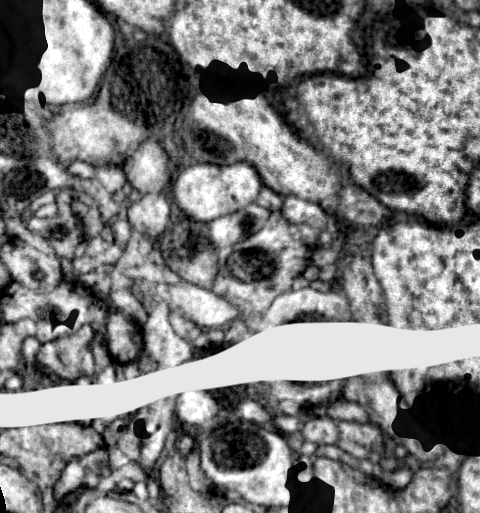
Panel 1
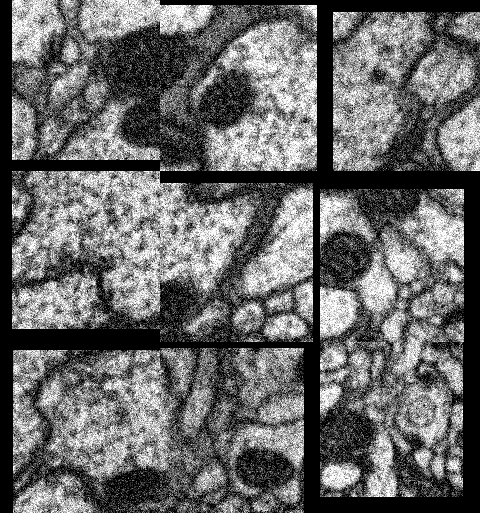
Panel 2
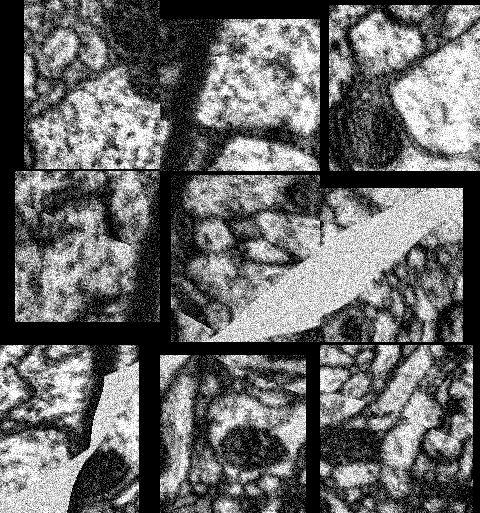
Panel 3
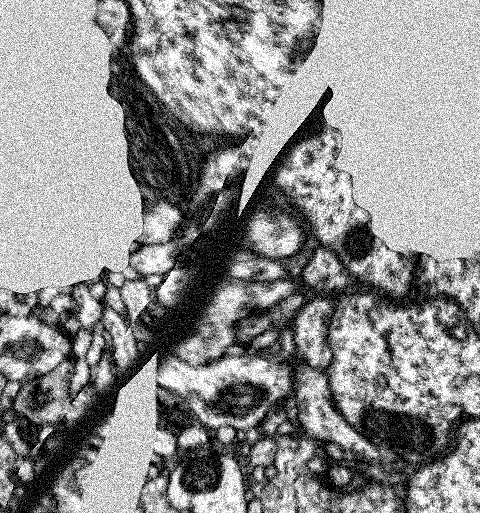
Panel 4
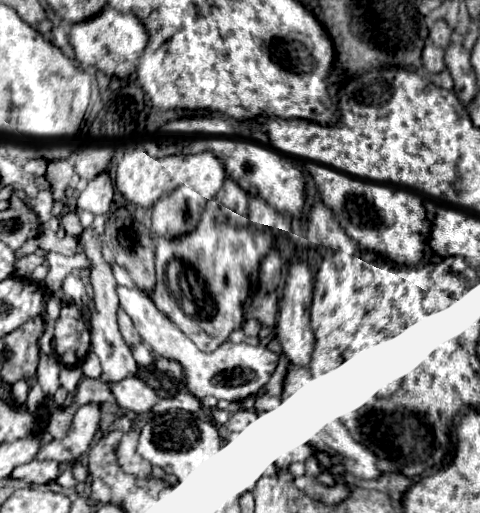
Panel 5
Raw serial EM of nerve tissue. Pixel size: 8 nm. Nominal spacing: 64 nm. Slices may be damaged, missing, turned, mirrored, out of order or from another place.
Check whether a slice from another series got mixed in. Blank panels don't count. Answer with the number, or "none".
none

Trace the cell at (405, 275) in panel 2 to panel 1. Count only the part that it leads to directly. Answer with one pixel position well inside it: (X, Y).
(150, 169)

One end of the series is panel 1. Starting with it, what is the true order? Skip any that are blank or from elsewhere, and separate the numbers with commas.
1, 5, 4, 3, 2

